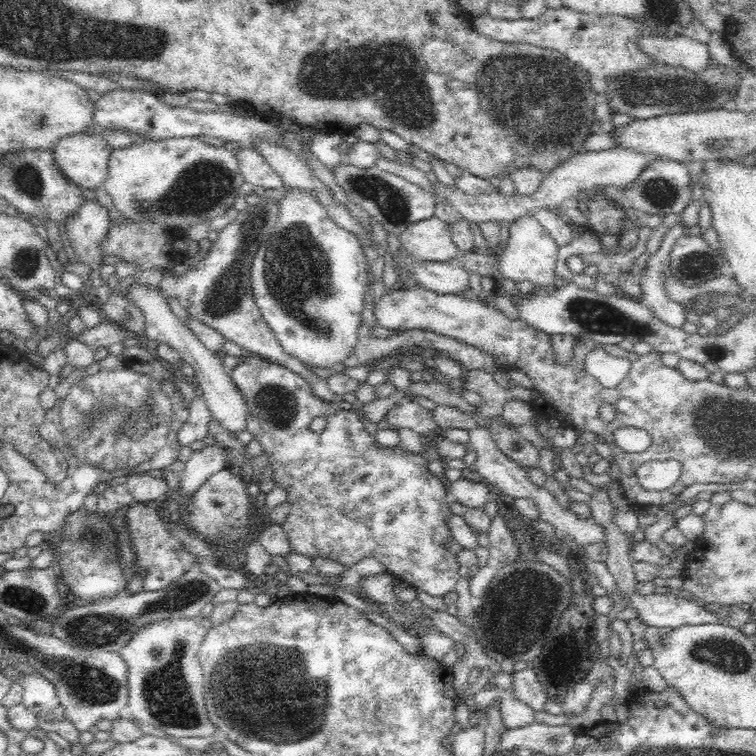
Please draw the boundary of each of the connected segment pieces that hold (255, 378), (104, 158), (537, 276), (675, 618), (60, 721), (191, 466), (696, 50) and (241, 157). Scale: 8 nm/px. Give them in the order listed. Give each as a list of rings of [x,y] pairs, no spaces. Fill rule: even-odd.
[[[247,354],[239,359],[239,364],[229,375],[234,381],[236,388],[238,388],[241,395],[244,397],[248,407],[248,420],[245,430],[254,435],[254,439],[262,445],[264,449],[263,453],[268,457],[272,469],[274,470],[272,482],[269,485],[274,487],[278,486],[287,491],[286,502],[290,504],[290,513],[281,527],[288,537],[291,552],[303,554],[313,559],[318,558],[318,556],[330,558],[330,560],[335,560],[344,565],[345,568],[362,562],[362,559],[366,558],[366,556],[372,556],[379,560],[386,573],[396,575],[396,577],[403,579],[409,585],[420,588],[420,590],[428,594],[428,596],[434,596],[434,598],[437,596],[437,598],[440,599],[445,594],[455,590],[457,581],[460,578],[458,571],[461,567],[460,563],[458,563],[457,556],[464,548],[452,538],[452,535],[450,535],[447,517],[451,514],[454,515],[452,511],[449,510],[449,503],[452,501],[452,498],[449,496],[448,485],[439,476],[428,471],[430,456],[414,455],[398,448],[398,446],[382,448],[375,442],[374,436],[368,434],[364,429],[364,424],[361,421],[361,414],[342,409],[338,403],[320,400],[320,398],[315,395],[312,387],[310,387],[310,383],[308,383],[306,379],[292,372],[292,369],[284,368],[284,365],[272,363],[266,360],[266,358],[257,357],[256,355]],[[318,416],[326,420],[326,428],[322,430],[320,434],[310,429],[311,422],[314,418],[318,418]]]
[[[99,134],[65,136],[51,148],[55,165],[72,184],[91,193],[107,177],[111,146]]]
[[[528,214],[512,222],[508,233],[506,247],[497,252],[498,270],[504,278],[512,282],[528,280],[535,287],[551,287],[554,278],[554,268],[558,260],[558,246],[550,234],[539,224],[534,215]]]
[[[634,590],[630,596],[629,606],[635,608],[638,617],[648,627],[668,628],[692,624],[716,624],[720,617],[702,607],[701,602],[679,597],[677,592],[650,593],[640,595]]]
[[[20,673],[16,682],[23,688],[22,703],[36,716],[38,728],[56,732],[69,743],[79,743],[81,732],[64,717],[53,684],[39,673]]]
[[[214,444],[201,451],[194,451],[185,463],[184,472],[180,472],[178,480],[181,485],[180,492],[189,497],[197,492],[210,476],[230,468],[230,453]]]
[[[658,35],[643,36],[637,40],[637,45],[655,62],[682,67],[693,74],[703,71],[710,60],[708,45],[686,35],[671,38]]]
[[[241,147],[233,152],[238,159],[238,166],[245,182],[250,182],[254,187],[268,188],[268,190],[283,186],[281,176],[254,147]]]

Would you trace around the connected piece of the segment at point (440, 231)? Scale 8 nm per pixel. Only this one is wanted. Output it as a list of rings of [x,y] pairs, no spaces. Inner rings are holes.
[[[434,215],[410,224],[399,239],[401,247],[418,261],[455,262],[460,255],[451,238],[451,226]]]

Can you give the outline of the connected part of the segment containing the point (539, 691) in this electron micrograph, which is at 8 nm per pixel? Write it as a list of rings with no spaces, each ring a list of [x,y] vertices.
[[[526,667],[512,673],[511,695],[520,702],[528,705],[534,713],[541,712],[548,700],[544,687],[538,680],[538,675]]]

